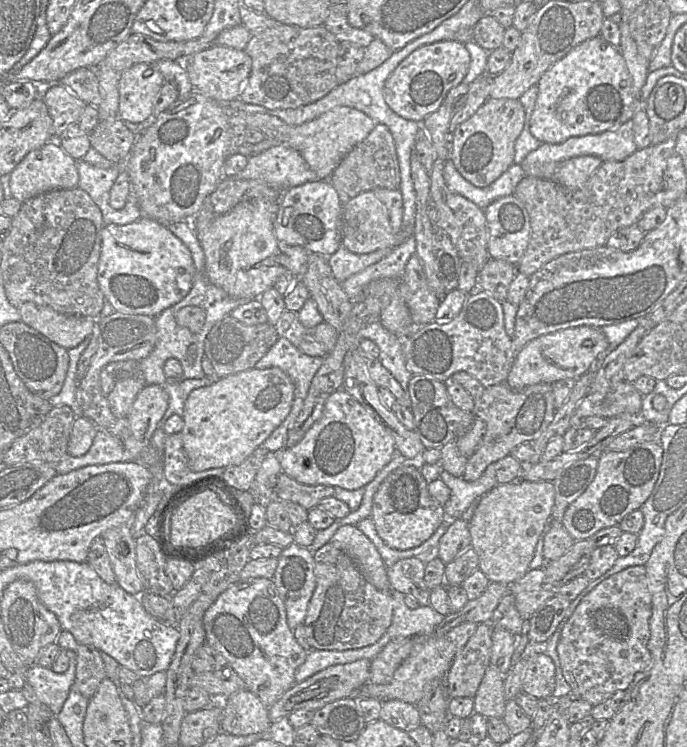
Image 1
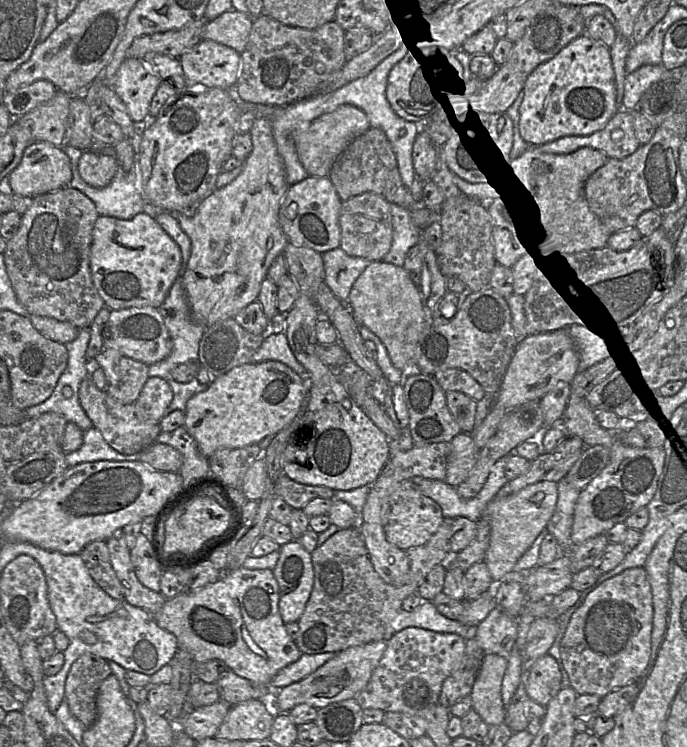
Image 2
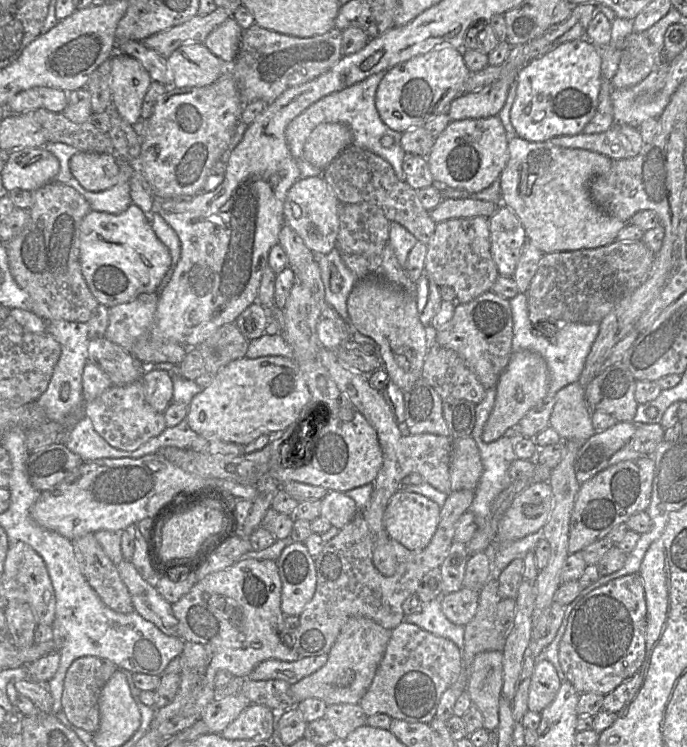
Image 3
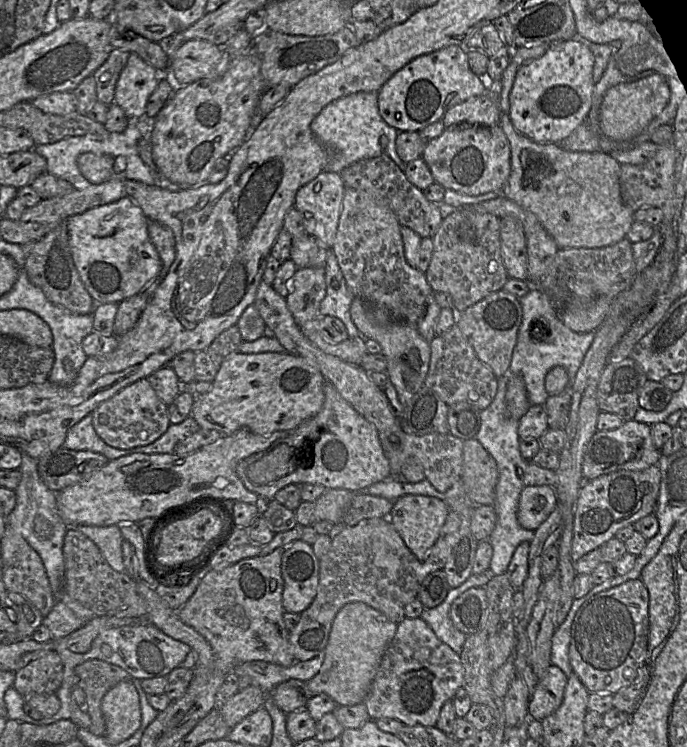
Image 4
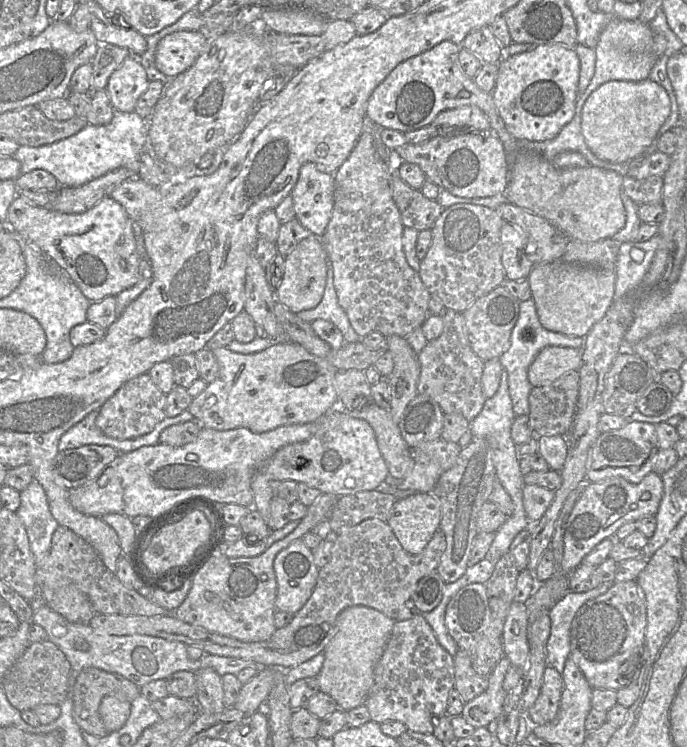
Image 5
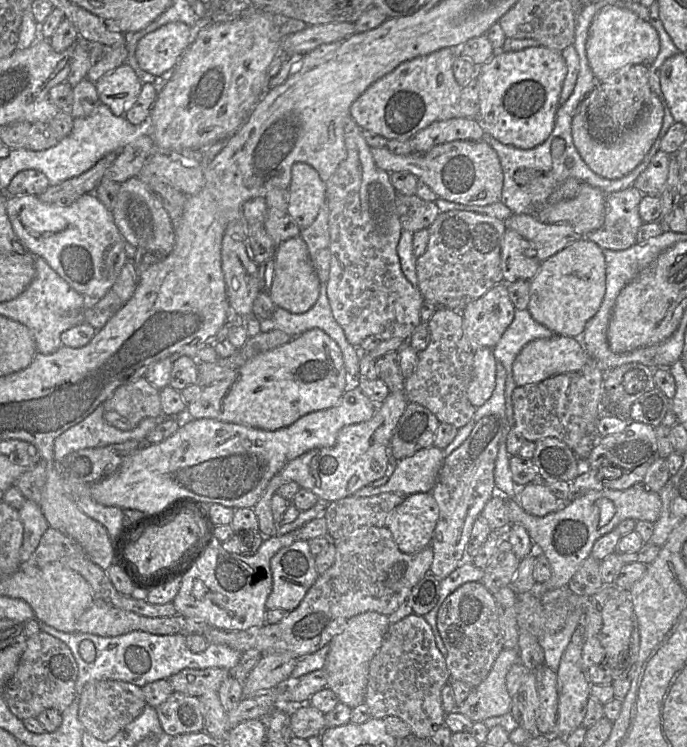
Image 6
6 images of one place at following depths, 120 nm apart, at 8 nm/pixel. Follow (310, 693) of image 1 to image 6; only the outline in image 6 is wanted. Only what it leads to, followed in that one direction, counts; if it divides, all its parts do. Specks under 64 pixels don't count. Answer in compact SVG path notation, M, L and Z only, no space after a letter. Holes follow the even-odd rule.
M365 612L352 617L343 629L329 642L329 652L324 670L327 686L337 696L340 703L353 709L364 703L368 682L369 664L380 649L390 626L389 617L378 612Z

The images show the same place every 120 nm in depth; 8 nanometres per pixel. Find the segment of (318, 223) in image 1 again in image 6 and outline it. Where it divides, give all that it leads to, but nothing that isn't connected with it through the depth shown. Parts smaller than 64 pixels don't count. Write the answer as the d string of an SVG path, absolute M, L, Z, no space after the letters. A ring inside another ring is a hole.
M298 162L292 167L287 212L304 229L310 226L326 201L326 183L309 164Z

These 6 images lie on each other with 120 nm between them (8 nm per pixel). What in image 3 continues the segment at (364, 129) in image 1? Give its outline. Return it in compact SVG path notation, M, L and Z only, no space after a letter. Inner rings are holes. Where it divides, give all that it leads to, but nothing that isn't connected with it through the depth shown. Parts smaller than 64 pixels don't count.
M321 123L307 138L304 157L314 166L325 170L350 144L352 144L352 132L347 125Z

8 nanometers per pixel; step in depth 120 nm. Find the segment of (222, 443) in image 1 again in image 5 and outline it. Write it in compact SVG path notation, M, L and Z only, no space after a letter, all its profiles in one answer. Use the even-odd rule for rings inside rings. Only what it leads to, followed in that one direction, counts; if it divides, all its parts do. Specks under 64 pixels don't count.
M278 342L251 354L236 353L226 347L216 348L212 353L219 364L219 373L187 409L202 427L219 431L243 427L260 434L284 425L315 422L337 405L334 376L338 370L327 359L309 353L298 343Z

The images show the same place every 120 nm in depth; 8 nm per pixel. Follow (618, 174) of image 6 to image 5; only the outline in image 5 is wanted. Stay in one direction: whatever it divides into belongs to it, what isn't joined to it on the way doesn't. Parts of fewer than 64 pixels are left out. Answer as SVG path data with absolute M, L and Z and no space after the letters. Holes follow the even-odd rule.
M651 79L608 81L595 89L581 111L581 132L593 154L616 165L642 163L658 151L659 129L670 115L667 91Z

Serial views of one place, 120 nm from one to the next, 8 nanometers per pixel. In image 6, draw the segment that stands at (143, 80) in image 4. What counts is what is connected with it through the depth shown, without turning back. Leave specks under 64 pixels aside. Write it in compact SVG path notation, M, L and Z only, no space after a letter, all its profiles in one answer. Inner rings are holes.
M123 63L95 82L99 100L116 116L122 116L138 98L143 83L134 69Z

